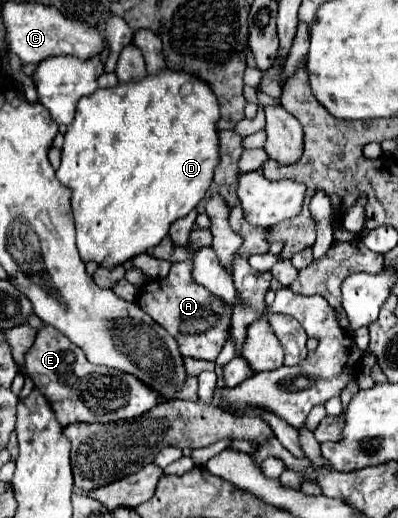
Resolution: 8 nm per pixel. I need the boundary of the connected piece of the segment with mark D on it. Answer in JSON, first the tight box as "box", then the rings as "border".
{"box":[56,70,220,268],"border":[[[162,70],[158,76],[146,76],[144,80],[138,82],[128,82],[128,84],[118,84],[114,88],[98,88],[92,96],[80,98],[78,108],[76,108],[76,118],[66,130],[66,140],[62,148],[62,164],[56,170],[56,178],[62,182],[62,186],[72,190],[70,196],[70,206],[72,206],[72,218],[76,226],[76,242],[78,242],[78,252],[84,262],[96,262],[98,266],[106,268],[116,268],[128,260],[132,260],[138,254],[144,254],[148,248],[154,248],[162,242],[162,238],[168,234],[168,226],[186,216],[190,210],[198,206],[198,202],[206,196],[206,190],[212,184],[212,174],[218,164],[218,130],[216,122],[220,118],[220,106],[206,82],[200,82],[192,74],[186,72],[172,72],[172,70]]]}

